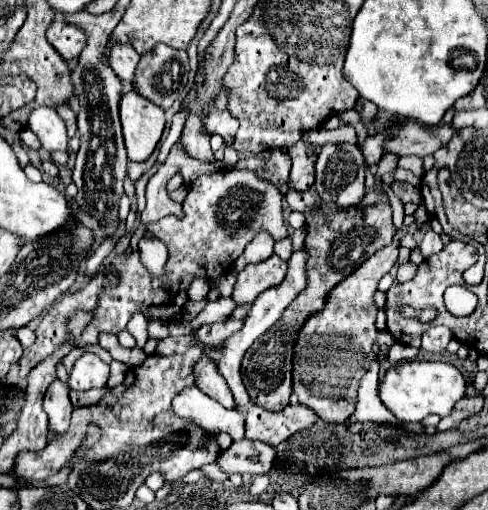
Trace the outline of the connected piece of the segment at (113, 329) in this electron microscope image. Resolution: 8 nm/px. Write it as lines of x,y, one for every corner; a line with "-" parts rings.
219,171
219,173
213,173
213,175
201,175
189,189
189,195
187,199
183,201
183,213
185,217
183,219
177,219
175,215
167,215
163,217
161,221
153,223
149,227
149,231
167,245
169,249
169,261
167,261
167,273
163,277
153,277
139,261
139,255
137,253
131,253
129,257
125,255
117,255
111,263
113,267
119,271
121,275
121,283
117,289
111,289
111,287
105,287
101,291
101,299
99,299
99,307
95,309
95,315
93,315
93,321
91,325
83,331
83,335
79,337
79,343
77,345
87,345
87,343
97,343
97,335
101,331
105,333
119,333
125,329
127,321
131,319
131,313
141,309
145,313
147,319
175,319
175,315
181,313
183,305
187,303
187,287
191,283
193,277
205,277
205,279
217,279
219,275
223,275
233,259
237,255
241,255
247,247
247,243
259,233
259,231
269,231
273,235
275,241
281,241
289,235
287,231
287,225
285,225
285,219
283,219
283,211
281,211
281,191
275,183
271,181
265,181
265,179
259,179
255,171

